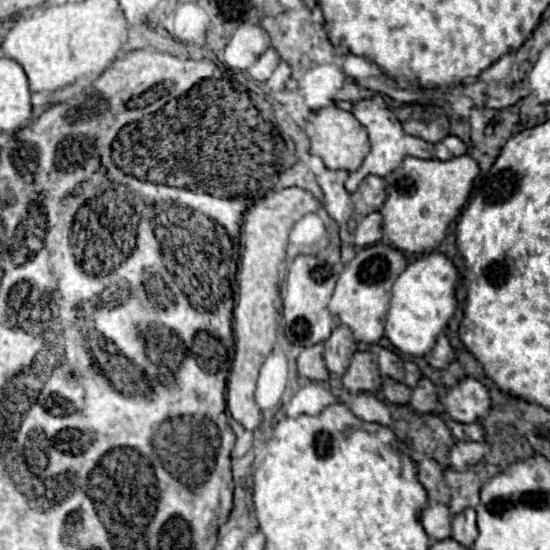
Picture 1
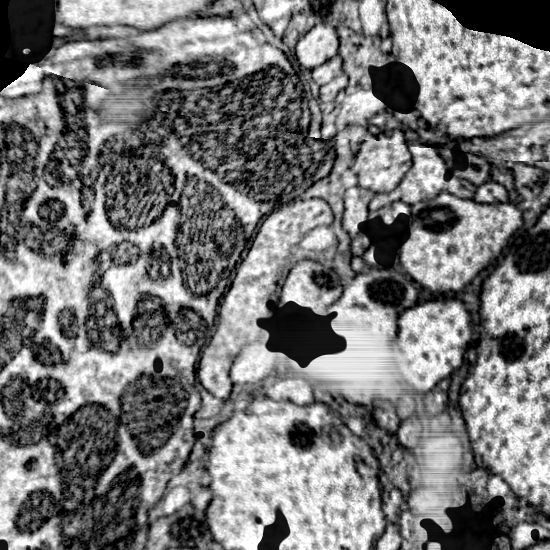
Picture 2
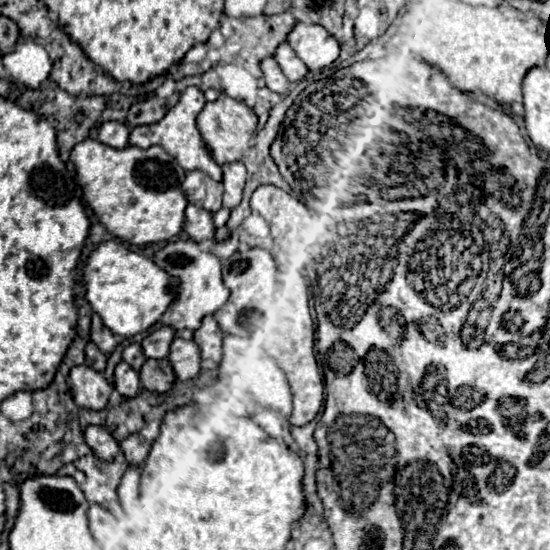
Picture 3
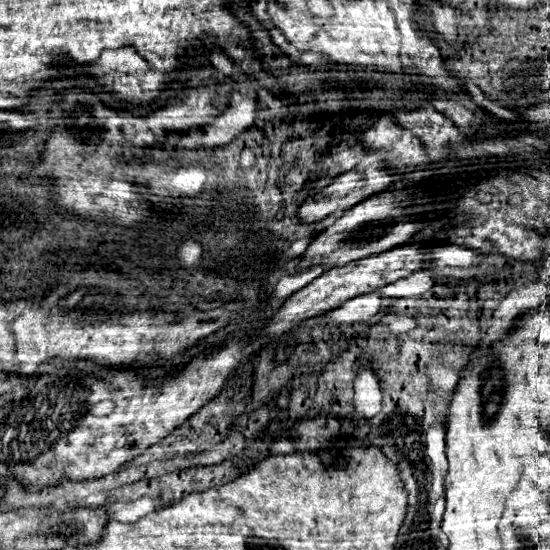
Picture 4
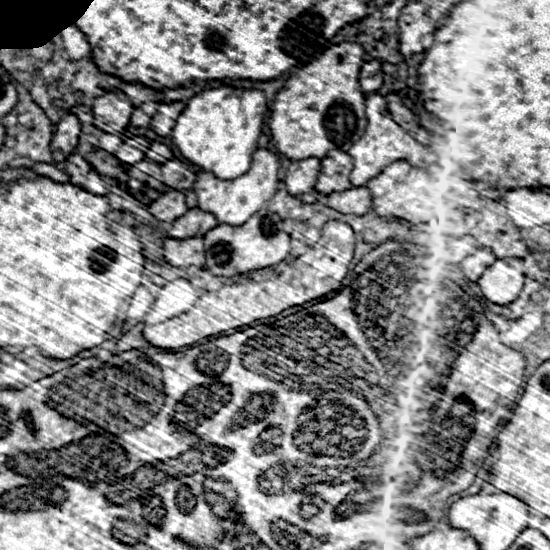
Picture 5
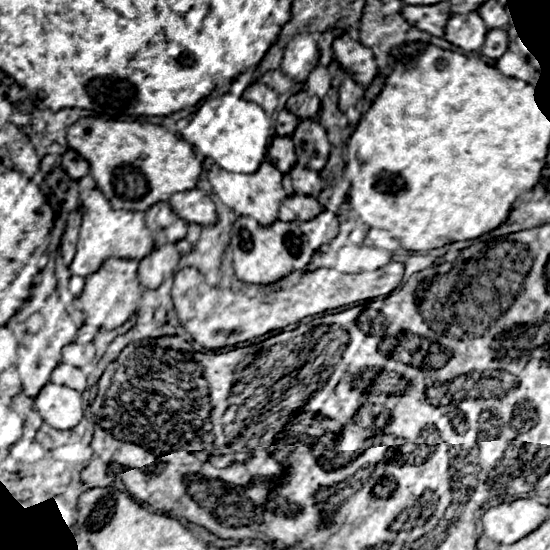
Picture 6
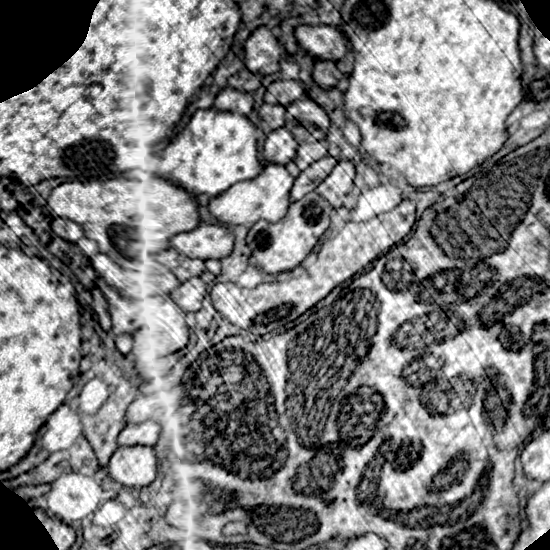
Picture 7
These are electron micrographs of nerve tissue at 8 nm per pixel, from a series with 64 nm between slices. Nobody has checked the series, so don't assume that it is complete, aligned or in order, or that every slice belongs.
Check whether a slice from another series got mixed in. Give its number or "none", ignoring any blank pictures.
4

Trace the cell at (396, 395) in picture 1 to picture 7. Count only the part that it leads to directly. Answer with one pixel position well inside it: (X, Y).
(308, 121)

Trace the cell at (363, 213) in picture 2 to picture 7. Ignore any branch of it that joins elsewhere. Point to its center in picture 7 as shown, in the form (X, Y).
(187, 296)

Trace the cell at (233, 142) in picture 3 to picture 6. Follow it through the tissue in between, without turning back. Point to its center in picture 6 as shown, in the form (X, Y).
(110, 296)

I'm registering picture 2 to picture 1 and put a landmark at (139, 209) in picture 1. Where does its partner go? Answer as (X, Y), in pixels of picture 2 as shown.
(179, 184)

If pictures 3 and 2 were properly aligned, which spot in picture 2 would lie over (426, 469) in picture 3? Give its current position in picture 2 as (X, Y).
(87, 416)

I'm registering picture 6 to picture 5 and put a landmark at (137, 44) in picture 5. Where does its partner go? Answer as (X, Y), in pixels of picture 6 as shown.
(246, 17)

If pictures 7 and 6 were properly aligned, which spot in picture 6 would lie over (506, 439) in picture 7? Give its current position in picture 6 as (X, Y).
(469, 498)

